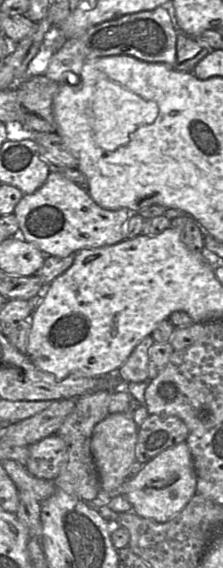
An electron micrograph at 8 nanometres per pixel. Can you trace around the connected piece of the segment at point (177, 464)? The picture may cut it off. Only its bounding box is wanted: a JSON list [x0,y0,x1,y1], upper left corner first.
[90,442,197,523]

